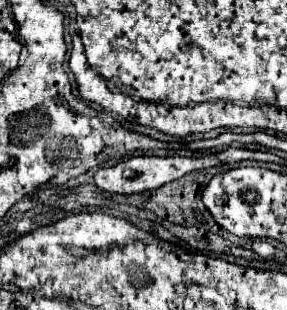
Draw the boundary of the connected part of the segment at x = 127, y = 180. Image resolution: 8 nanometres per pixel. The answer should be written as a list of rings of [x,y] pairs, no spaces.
[[[130,157],[114,167],[106,167],[106,169],[98,169],[98,173],[94,175],[94,185],[100,191],[108,191],[108,193],[122,193],[122,195],[132,195],[132,193],[142,193],[148,189],[158,189],[164,185],[164,177],[166,183],[184,177],[190,171],[202,169],[204,161],[202,159],[190,159],[190,157]]]

